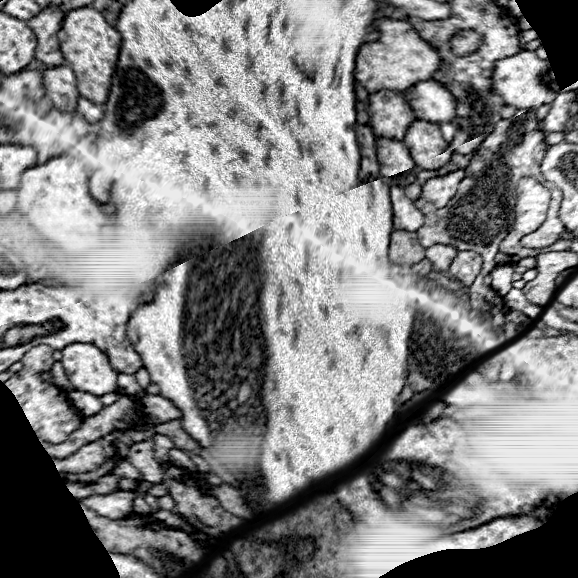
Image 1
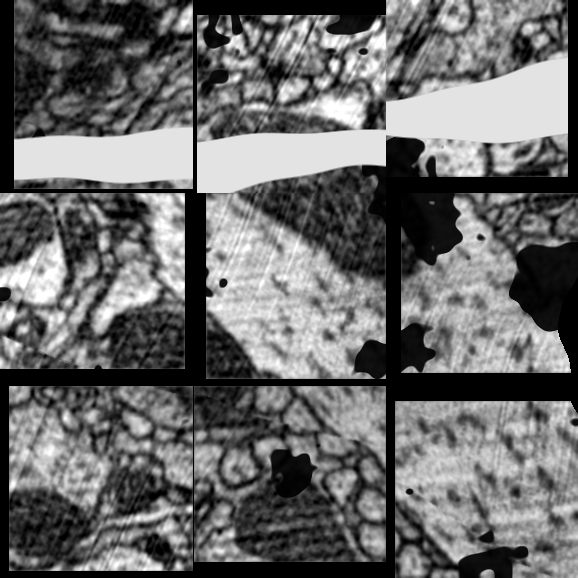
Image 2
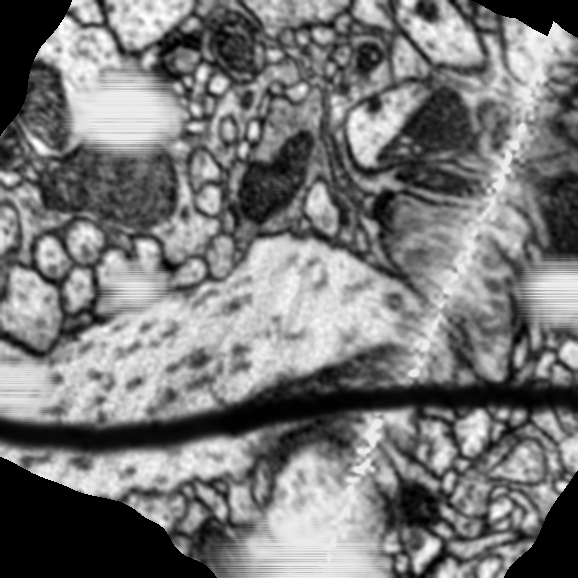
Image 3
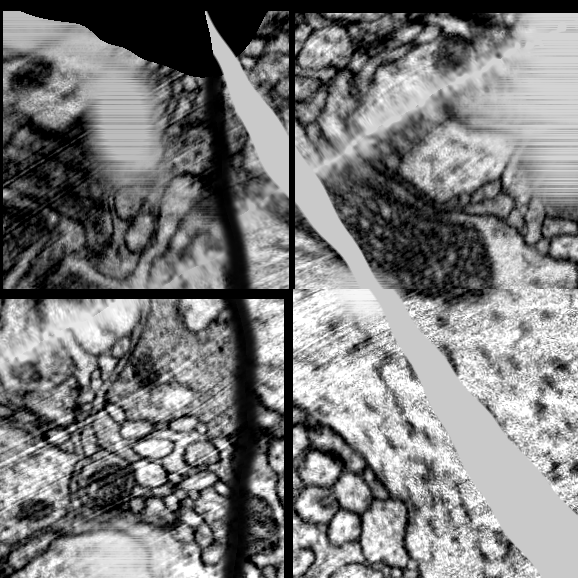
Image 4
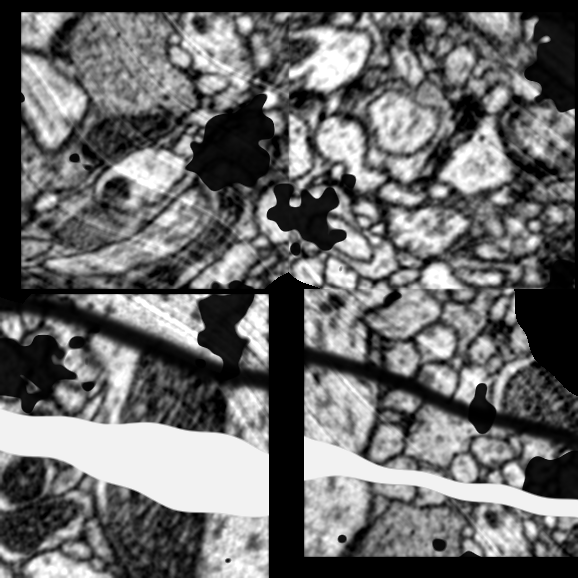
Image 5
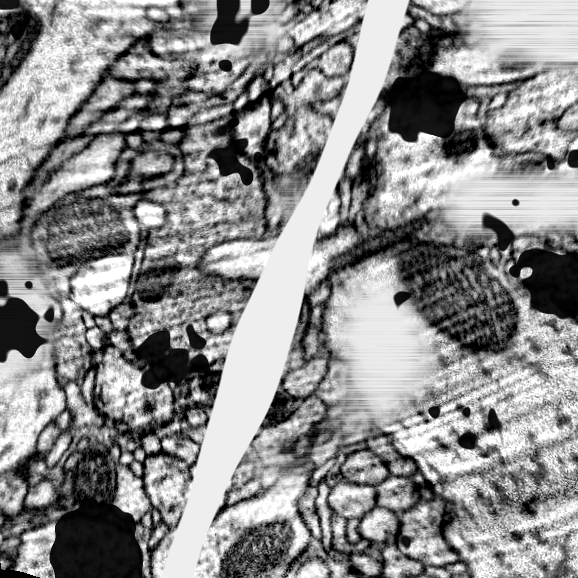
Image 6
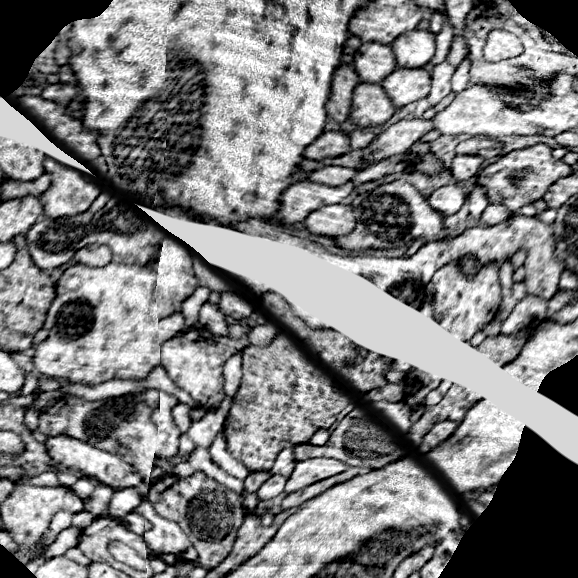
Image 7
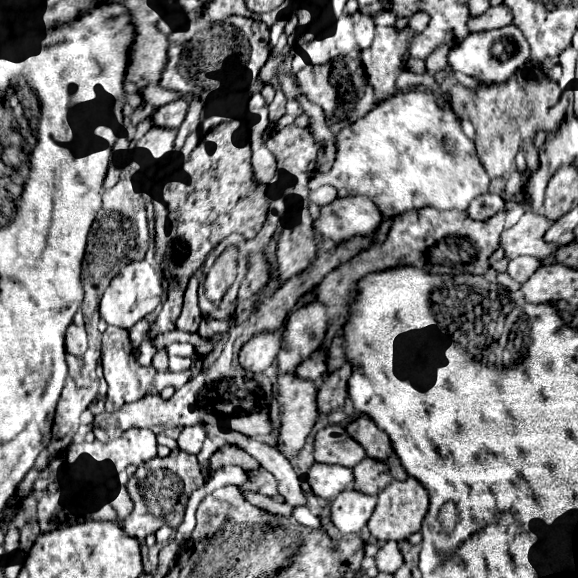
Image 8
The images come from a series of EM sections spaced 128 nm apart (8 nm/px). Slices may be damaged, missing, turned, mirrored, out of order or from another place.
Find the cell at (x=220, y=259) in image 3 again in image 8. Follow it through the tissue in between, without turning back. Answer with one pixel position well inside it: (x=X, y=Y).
(x=258, y=354)

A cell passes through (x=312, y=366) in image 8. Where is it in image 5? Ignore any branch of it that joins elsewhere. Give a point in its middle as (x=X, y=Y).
(x=443, y=427)

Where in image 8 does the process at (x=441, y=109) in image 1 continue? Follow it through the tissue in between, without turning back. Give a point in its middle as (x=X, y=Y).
(x=352, y=511)

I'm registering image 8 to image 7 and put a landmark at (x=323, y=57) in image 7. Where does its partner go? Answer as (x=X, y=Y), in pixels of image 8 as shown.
(x=403, y=446)

